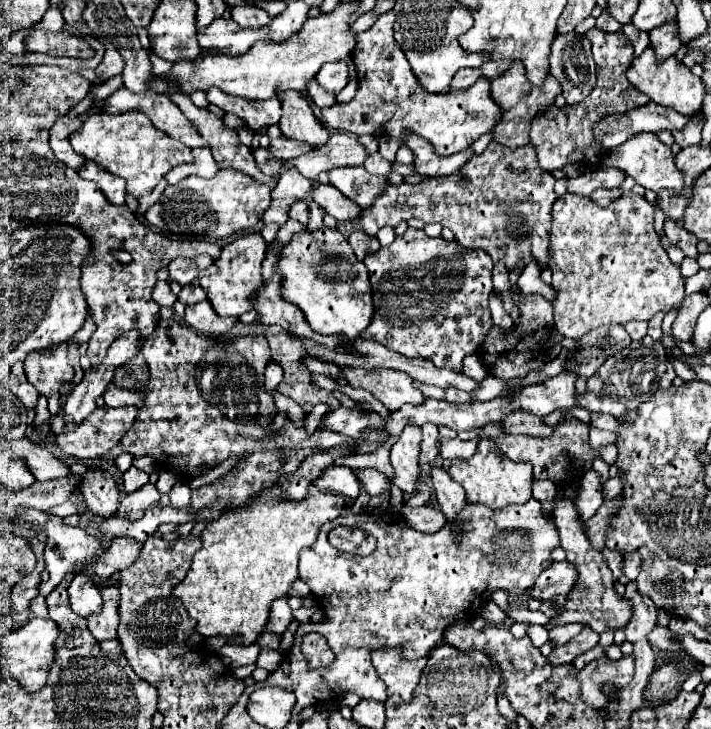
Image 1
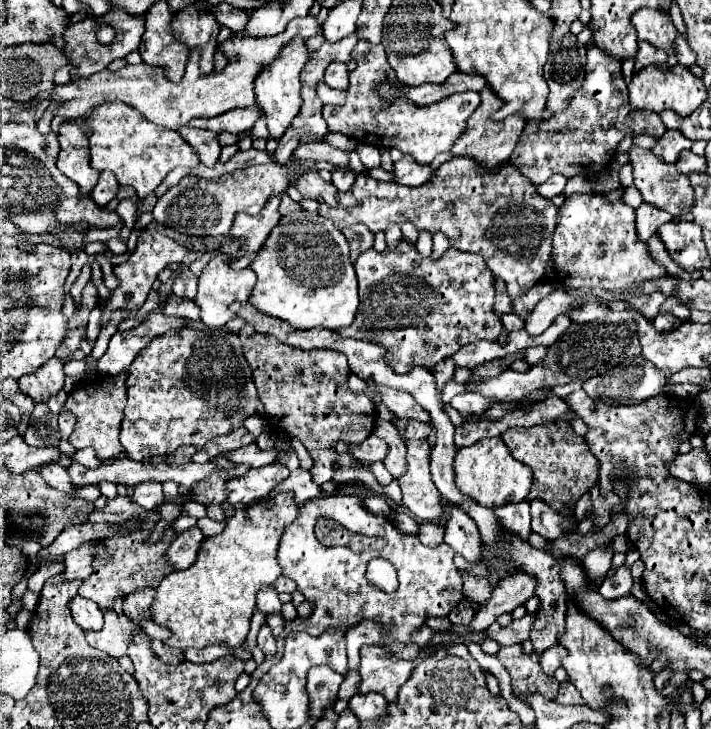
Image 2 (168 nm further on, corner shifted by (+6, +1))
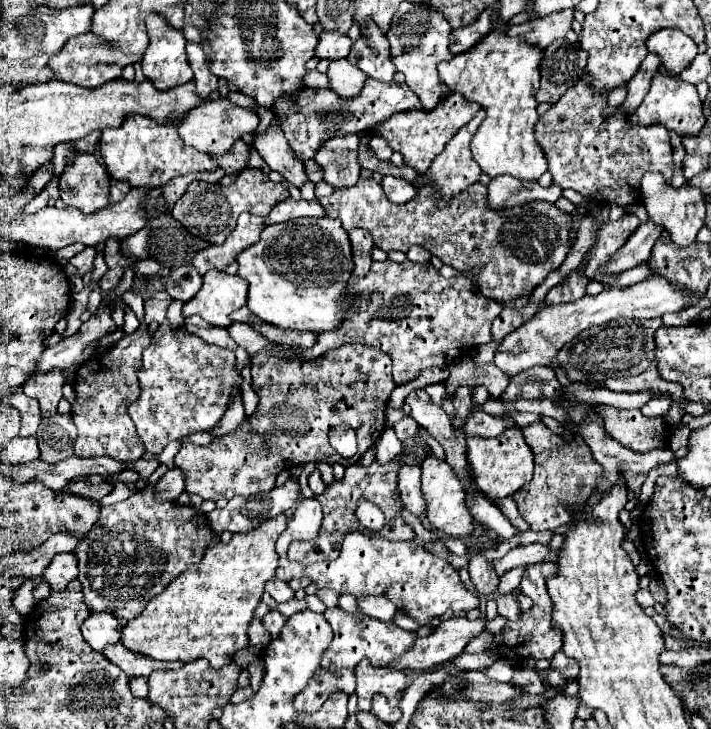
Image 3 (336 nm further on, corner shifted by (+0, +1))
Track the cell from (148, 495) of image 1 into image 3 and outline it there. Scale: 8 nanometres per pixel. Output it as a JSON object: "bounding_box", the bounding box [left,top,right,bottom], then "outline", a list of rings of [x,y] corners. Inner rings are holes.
{"bounding_box":[155,468,185,502],"outline":[[[171,468],[161,480],[155,484],[155,498],[165,502],[175,502],[179,494],[185,490],[185,478],[179,468]]]}

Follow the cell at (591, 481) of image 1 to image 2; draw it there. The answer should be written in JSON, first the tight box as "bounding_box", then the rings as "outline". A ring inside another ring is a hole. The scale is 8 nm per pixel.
{"bounding_box":[531,500,575,538],"outline":[[[543,500],[531,502],[531,528],[543,538],[559,538],[575,522],[575,516],[559,516]]]}

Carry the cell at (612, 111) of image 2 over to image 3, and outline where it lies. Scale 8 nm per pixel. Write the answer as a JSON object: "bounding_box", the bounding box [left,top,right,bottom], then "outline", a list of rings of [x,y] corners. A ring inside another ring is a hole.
{"bounding_box":[535,76,673,204],"outline":[[[583,76],[573,88],[569,88],[557,104],[553,104],[537,122],[535,136],[549,160],[549,172],[553,174],[553,182],[561,188],[573,188],[587,198],[595,198],[605,204],[633,204],[639,202],[639,182],[643,172],[659,170],[667,180],[673,174],[673,160],[671,160],[671,144],[669,144],[669,130],[663,124],[653,126],[639,126],[631,124],[623,106],[617,106],[613,114],[605,116],[603,110],[609,108],[609,90],[597,90],[591,84],[589,76]]]}

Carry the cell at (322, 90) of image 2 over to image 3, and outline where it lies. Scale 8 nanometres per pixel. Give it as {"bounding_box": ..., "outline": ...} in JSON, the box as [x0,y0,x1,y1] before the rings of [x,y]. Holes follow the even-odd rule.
{"bounding_box":[305,70,331,88],"outline":[[[311,70],[311,72],[307,72],[307,76],[305,76],[305,84],[309,86],[309,88],[331,88],[331,84],[329,84],[329,76],[327,74],[321,74],[321,72],[317,72],[317,70]]]}

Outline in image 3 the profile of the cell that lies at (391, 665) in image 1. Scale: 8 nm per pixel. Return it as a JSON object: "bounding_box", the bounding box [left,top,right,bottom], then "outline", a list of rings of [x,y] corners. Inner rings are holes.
{"bounding_box":[355,660,407,710],"outline":[[[361,660],[355,668],[357,674],[357,698],[359,710],[371,708],[373,694],[385,694],[391,706],[399,706],[405,688],[407,688],[407,674],[403,670],[393,668],[375,668],[369,660]]]}

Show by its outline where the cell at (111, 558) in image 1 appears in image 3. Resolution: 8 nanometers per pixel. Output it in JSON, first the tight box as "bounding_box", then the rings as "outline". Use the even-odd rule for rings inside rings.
{"bounding_box":[43,552,79,592],"outline":[[[63,552],[57,554],[49,568],[43,572],[43,580],[51,584],[51,590],[61,592],[73,578],[77,578],[77,574],[79,574],[77,556],[73,552]]]}

